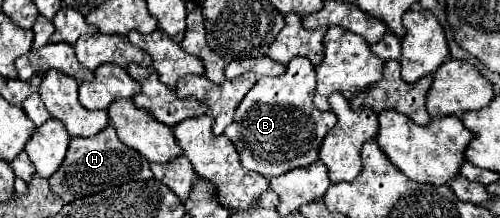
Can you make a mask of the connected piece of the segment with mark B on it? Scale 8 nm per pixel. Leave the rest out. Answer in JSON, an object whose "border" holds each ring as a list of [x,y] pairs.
{"border":[[[295,57],[281,77],[261,77],[253,85],[253,89],[243,97],[243,103],[239,103],[233,123],[225,129],[225,135],[233,141],[241,165],[245,169],[257,171],[265,179],[271,179],[295,167],[307,167],[319,159],[321,141],[327,135],[327,131],[335,127],[337,119],[331,111],[323,113],[313,105],[313,93],[315,93],[315,67],[307,57]]]}

